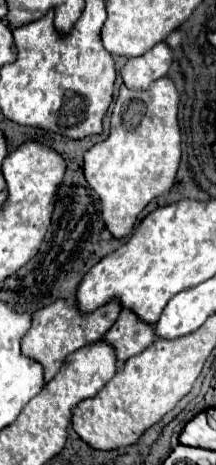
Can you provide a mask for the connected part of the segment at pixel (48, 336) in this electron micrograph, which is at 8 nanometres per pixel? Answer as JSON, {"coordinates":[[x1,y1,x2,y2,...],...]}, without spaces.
{"coordinates":[[66,299,54,301,34,313,32,327,22,339,22,353,28,357,34,357,38,363,42,363,42,367,46,371,46,383,48,383,60,371,66,355,80,349,86,343,94,343,94,341,102,339,106,335,106,331,118,319,120,311,122,311,122,305,118,299,108,301,106,305,102,305,100,309,92,311,92,313,82,313,76,303,70,305]]}

